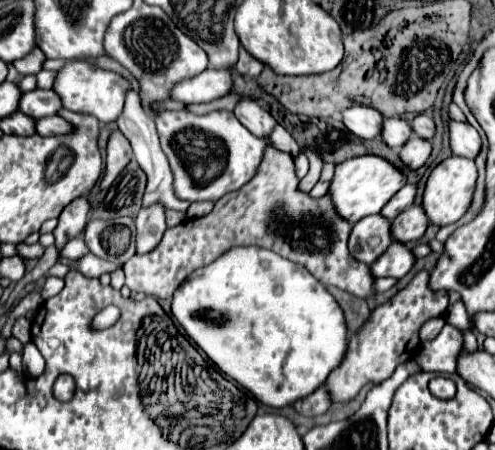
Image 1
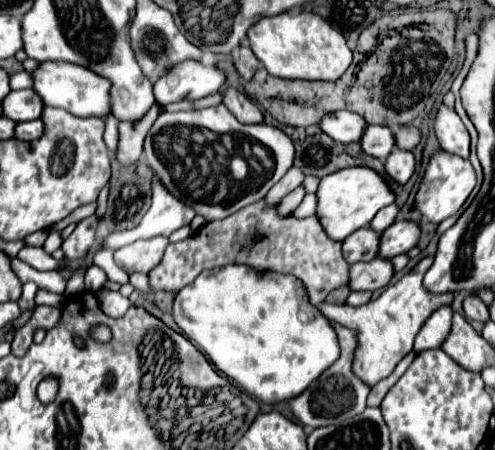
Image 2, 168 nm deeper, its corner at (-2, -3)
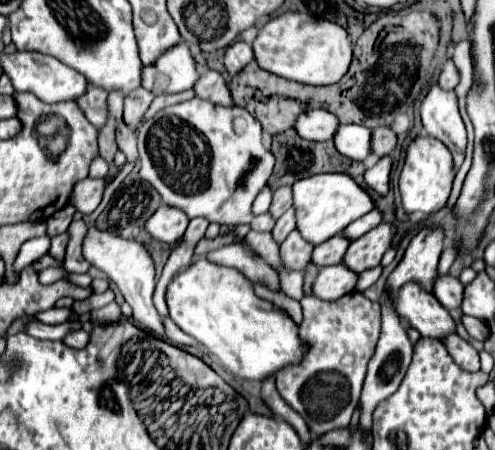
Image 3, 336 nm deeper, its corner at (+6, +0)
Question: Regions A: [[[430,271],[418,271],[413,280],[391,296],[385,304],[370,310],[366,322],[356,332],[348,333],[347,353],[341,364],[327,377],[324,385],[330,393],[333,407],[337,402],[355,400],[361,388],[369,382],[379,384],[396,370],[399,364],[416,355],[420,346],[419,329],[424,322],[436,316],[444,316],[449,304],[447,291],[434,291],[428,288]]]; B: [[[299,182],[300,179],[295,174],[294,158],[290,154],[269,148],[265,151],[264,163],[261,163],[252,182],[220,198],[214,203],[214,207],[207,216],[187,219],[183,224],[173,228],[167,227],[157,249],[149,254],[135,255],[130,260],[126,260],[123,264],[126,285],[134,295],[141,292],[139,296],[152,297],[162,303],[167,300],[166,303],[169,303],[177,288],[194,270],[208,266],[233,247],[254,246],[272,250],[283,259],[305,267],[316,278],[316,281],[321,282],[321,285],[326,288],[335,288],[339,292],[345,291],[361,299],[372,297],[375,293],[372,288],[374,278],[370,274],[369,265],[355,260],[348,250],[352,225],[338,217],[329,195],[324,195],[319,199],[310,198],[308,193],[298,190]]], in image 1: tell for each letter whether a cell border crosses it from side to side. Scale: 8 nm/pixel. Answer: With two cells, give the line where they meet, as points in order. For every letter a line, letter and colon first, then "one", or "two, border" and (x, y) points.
A: one
B: one

